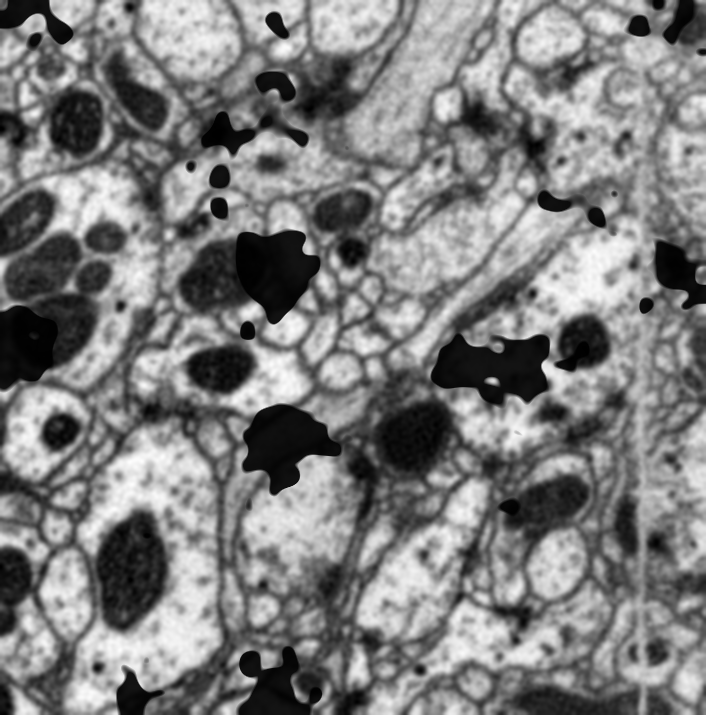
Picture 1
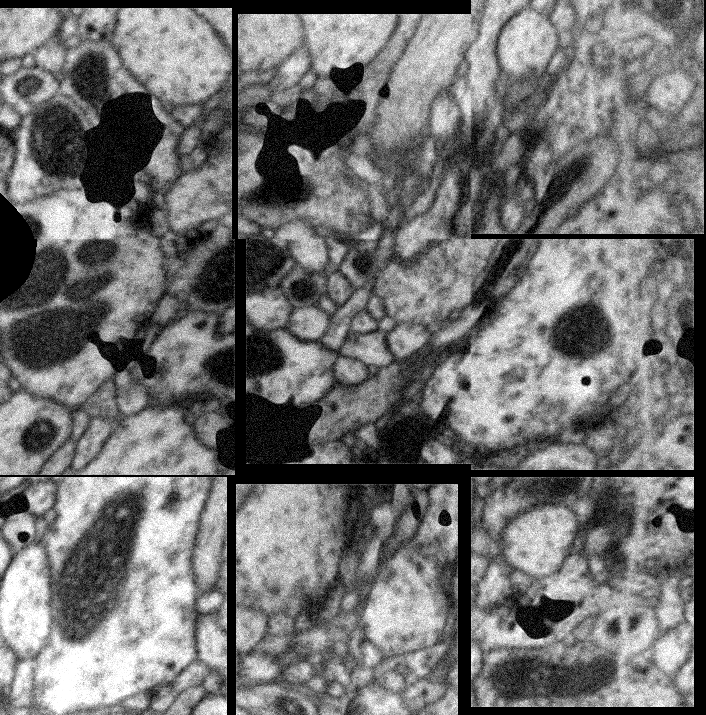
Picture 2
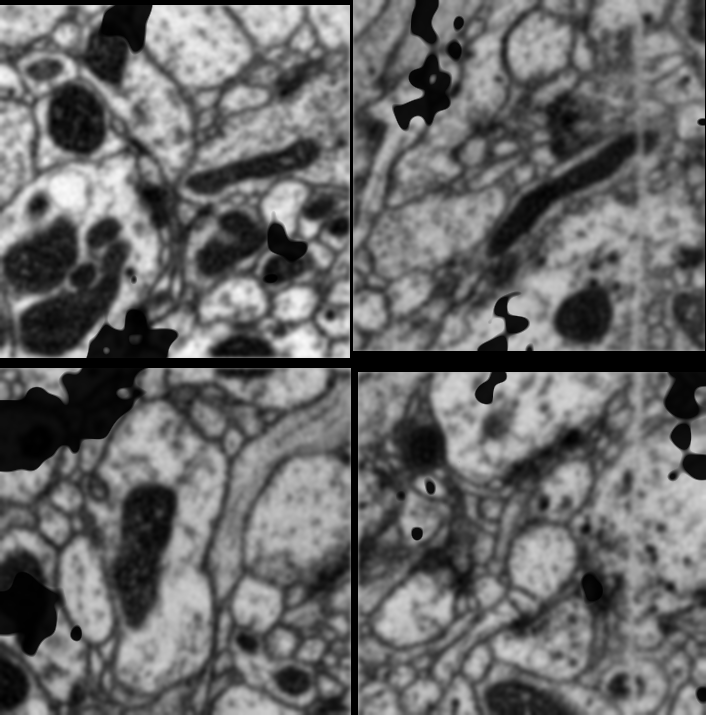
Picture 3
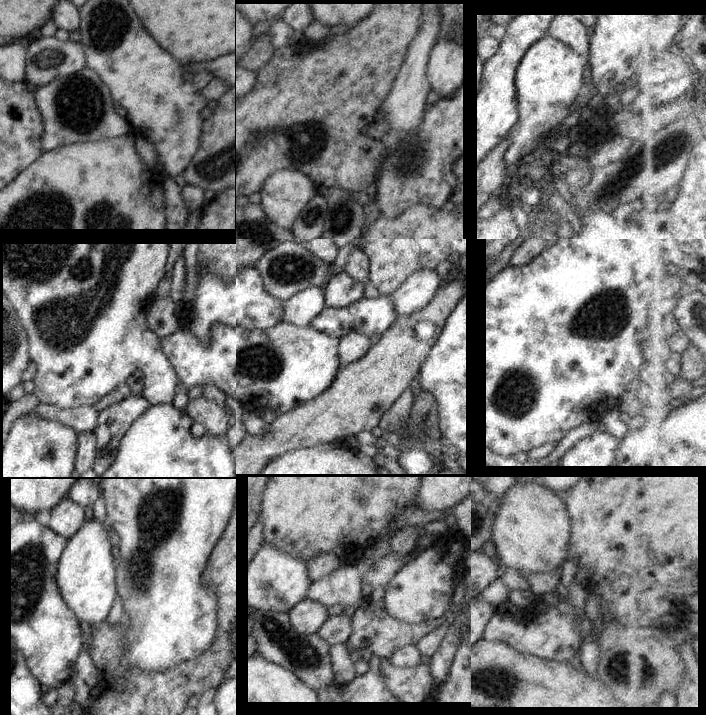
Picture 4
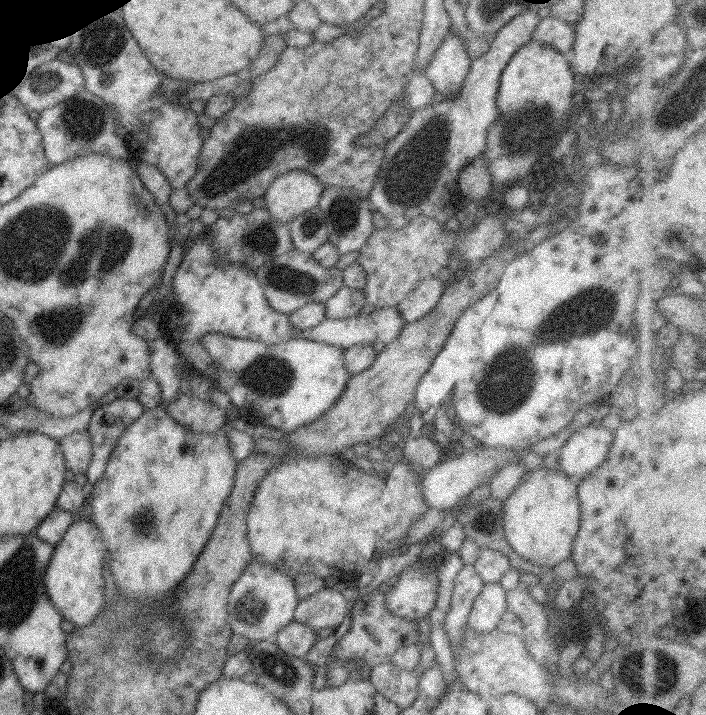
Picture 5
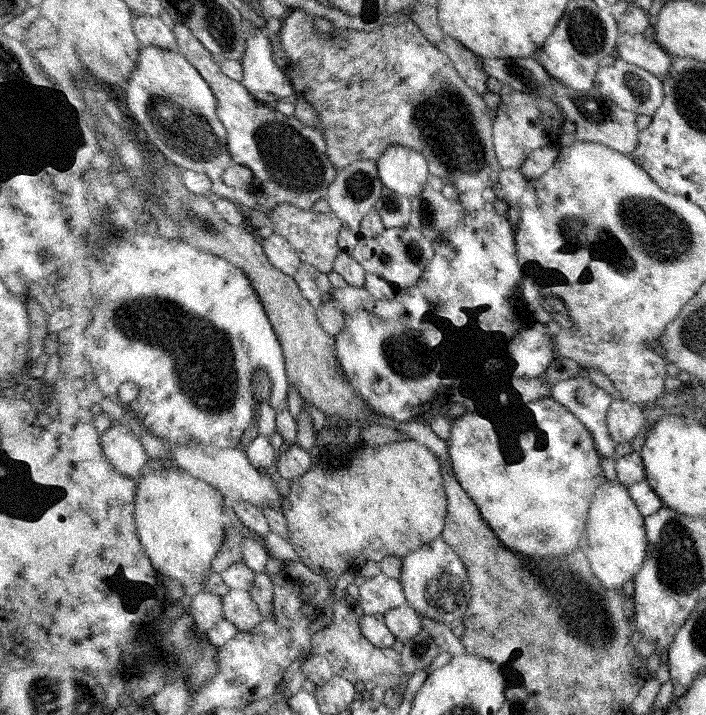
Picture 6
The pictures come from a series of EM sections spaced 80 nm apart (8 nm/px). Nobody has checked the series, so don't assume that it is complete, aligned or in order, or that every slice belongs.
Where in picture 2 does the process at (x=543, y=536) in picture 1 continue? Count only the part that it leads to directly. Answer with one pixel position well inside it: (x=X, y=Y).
(x=536, y=539)

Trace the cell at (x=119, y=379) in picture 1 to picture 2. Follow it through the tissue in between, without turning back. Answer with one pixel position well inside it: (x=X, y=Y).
(x=99, y=405)

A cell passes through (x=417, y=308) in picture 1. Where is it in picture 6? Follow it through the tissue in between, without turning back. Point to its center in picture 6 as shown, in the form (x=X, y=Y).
(x=279, y=251)

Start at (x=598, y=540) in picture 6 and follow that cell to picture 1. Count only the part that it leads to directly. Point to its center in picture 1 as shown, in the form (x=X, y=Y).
(x=65, y=592)

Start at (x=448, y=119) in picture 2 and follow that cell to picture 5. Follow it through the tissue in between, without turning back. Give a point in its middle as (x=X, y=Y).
(x=446, y=72)

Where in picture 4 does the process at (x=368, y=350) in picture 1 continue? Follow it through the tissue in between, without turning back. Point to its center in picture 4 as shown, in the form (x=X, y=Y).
(x=369, y=317)

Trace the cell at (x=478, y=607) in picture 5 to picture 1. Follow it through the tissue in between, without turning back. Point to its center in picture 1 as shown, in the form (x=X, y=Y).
(x=476, y=683)

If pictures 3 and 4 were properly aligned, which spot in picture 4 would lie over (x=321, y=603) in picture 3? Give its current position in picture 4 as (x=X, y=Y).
(x=337, y=586)

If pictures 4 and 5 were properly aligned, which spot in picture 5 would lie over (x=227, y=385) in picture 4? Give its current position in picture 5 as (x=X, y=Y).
(x=218, y=393)

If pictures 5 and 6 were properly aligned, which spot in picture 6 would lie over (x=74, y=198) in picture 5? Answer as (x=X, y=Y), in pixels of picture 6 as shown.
(x=614, y=193)

